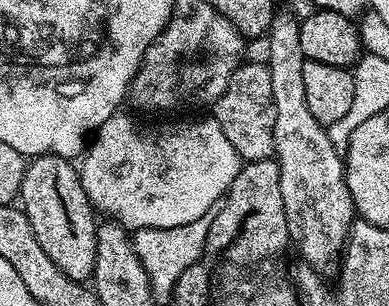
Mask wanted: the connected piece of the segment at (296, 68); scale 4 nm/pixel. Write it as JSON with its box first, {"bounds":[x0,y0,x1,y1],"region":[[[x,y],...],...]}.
{"bounds":[267,18,357,274],"region":[[[277,18],[267,31],[276,120],[274,157],[281,170],[281,196],[290,243],[299,247],[302,259],[316,272],[327,274],[336,267],[341,249],[347,243],[357,213],[346,179],[346,167],[340,151],[332,144],[328,129],[313,118],[305,102],[304,54],[299,23],[296,19]]]}

